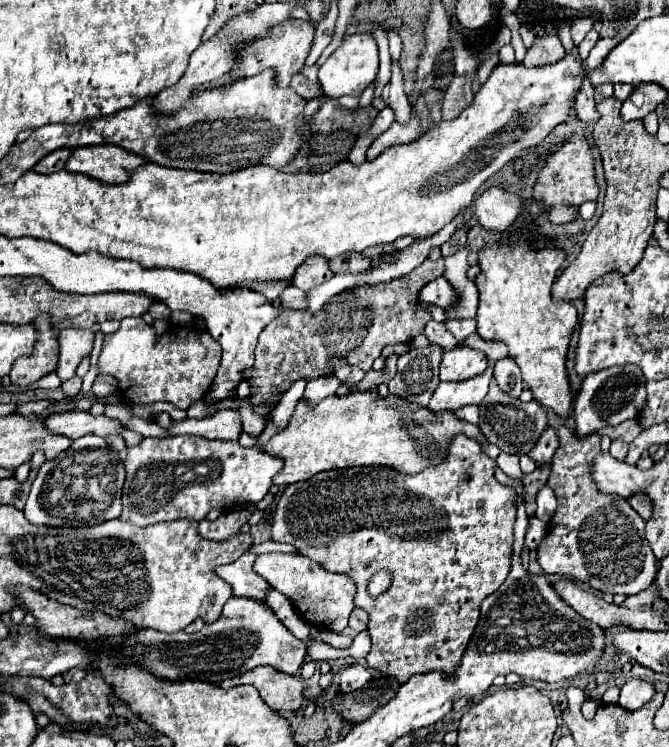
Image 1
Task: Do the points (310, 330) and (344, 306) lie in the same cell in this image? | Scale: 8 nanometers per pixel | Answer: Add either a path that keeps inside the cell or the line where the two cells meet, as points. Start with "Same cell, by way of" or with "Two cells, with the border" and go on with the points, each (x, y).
Same cell, by way of (329, 322)

